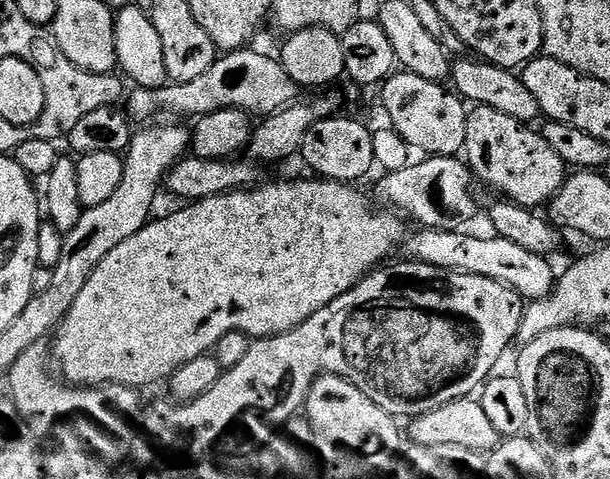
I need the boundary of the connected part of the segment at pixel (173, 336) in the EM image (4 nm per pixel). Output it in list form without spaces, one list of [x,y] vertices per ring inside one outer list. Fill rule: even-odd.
[[[308,177],[297,179],[294,183],[265,183],[254,185],[244,190],[227,192],[225,195],[211,196],[197,202],[185,205],[182,211],[173,211],[166,219],[154,218],[135,237],[127,237],[123,245],[115,245],[103,261],[91,273],[87,285],[83,285],[83,293],[75,297],[75,305],[65,314],[65,320],[55,332],[57,351],[55,347],[55,363],[63,376],[64,382],[75,387],[103,387],[117,383],[123,389],[141,389],[152,383],[164,384],[173,378],[173,374],[187,361],[195,361],[195,357],[208,355],[217,346],[217,342],[227,333],[241,331],[254,340],[270,339],[272,335],[282,335],[293,331],[303,321],[307,321],[319,309],[331,305],[339,296],[347,294],[353,286],[366,275],[378,270],[386,262],[385,259],[397,246],[404,244],[406,220],[392,210],[376,211],[369,204],[369,199],[356,186],[348,183],[334,183],[331,179]]]

